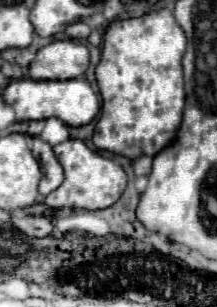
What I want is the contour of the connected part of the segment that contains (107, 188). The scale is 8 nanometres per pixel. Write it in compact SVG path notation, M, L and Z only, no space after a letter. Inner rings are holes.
M70 138L62 144L54 146L54 154L58 158L58 162L64 168L64 182L60 184L60 188L56 188L54 192L50 192L44 200L46 206L50 208L84 208L84 210L102 210L102 208L110 208L124 192L126 188L126 172L110 158L90 150L82 140Z

